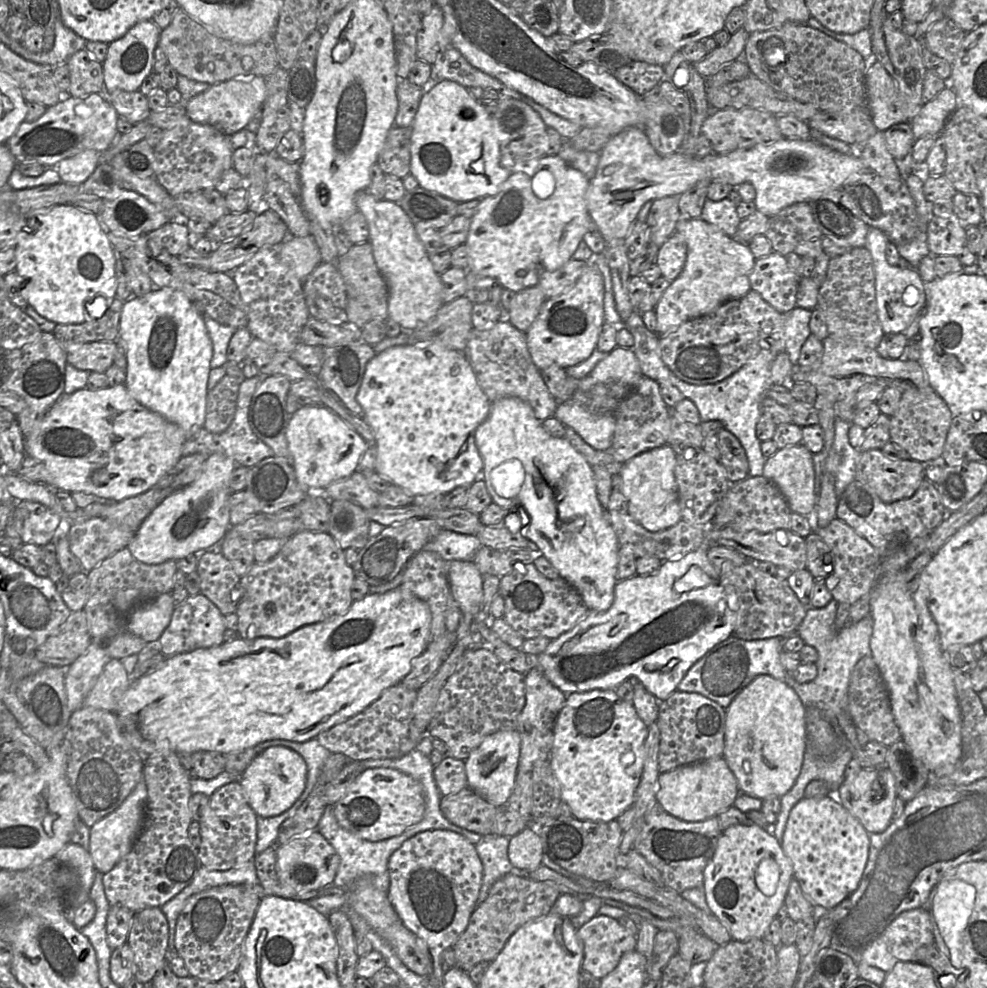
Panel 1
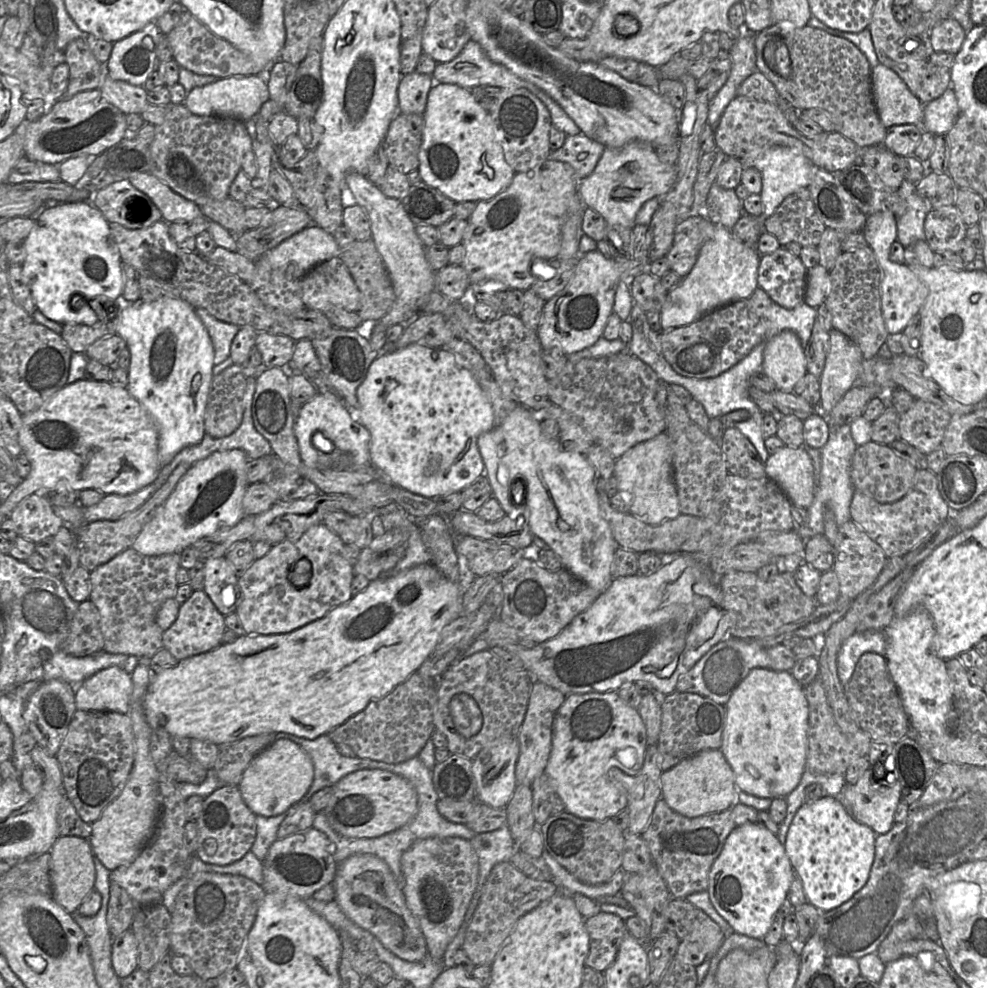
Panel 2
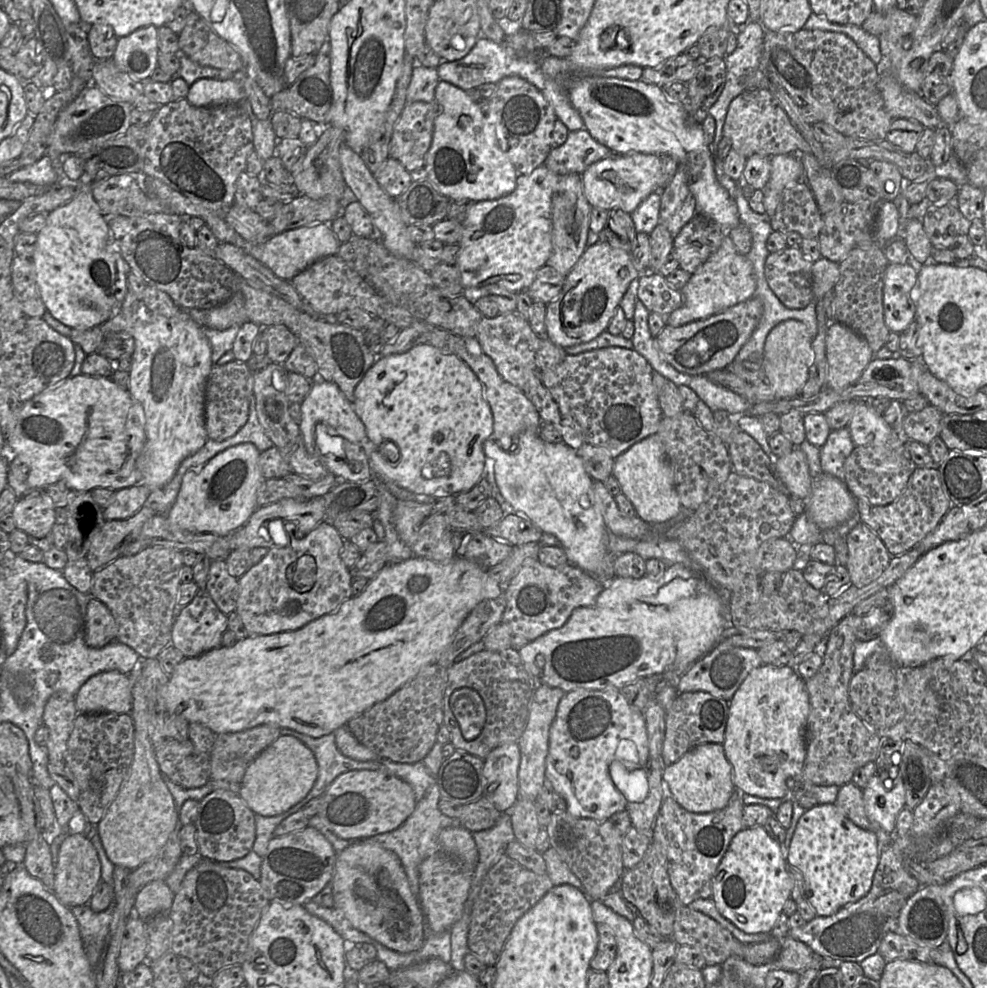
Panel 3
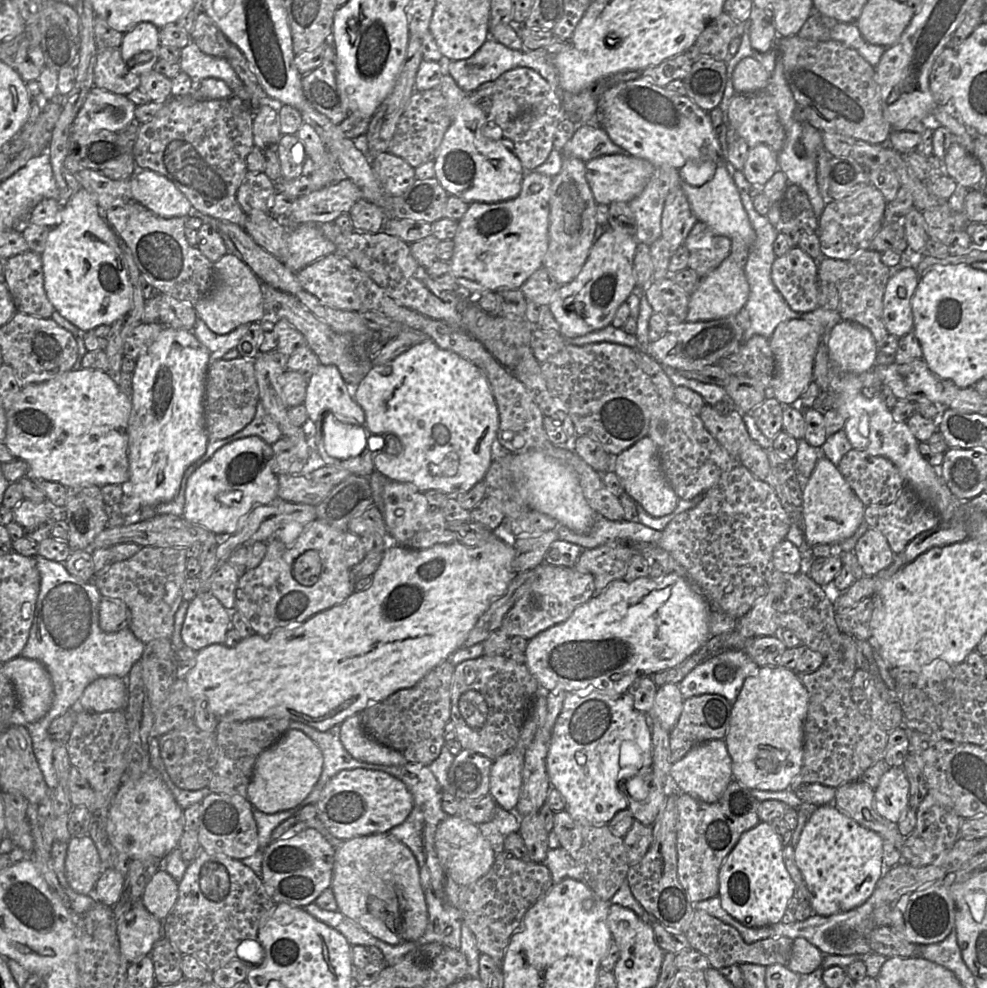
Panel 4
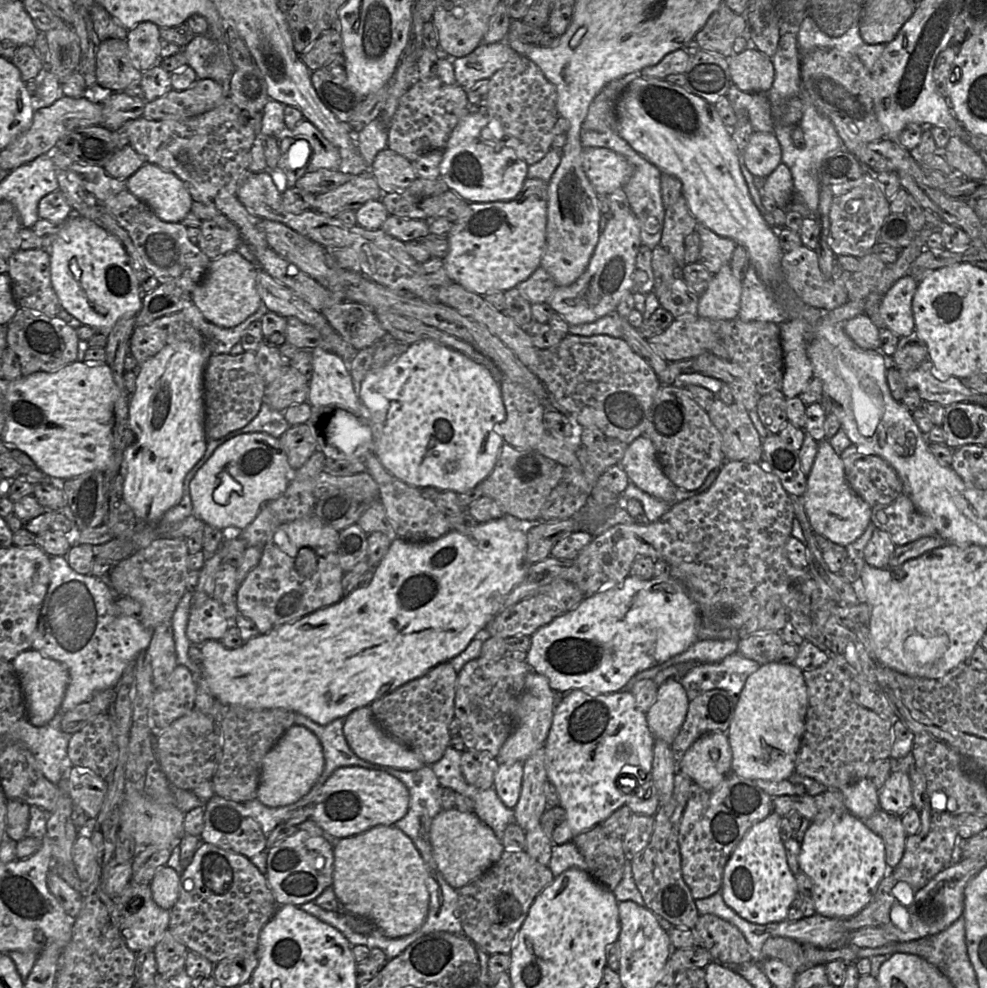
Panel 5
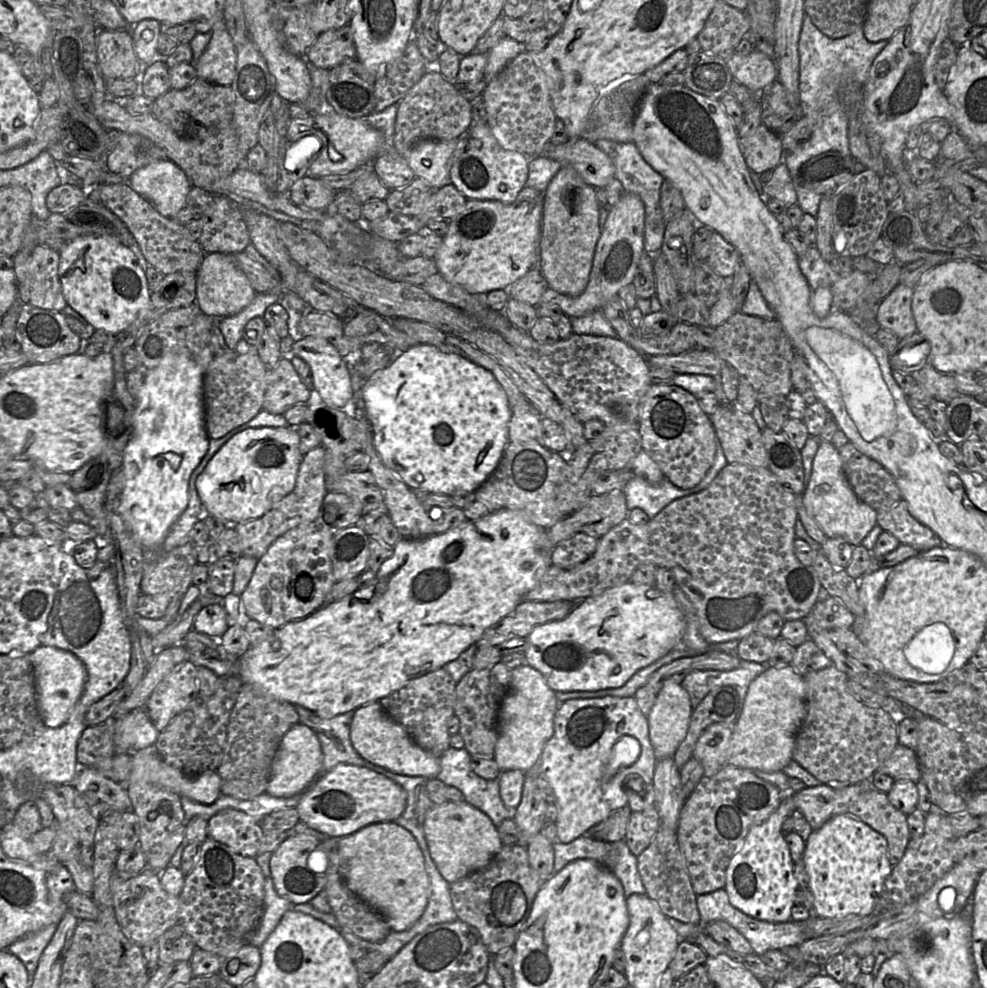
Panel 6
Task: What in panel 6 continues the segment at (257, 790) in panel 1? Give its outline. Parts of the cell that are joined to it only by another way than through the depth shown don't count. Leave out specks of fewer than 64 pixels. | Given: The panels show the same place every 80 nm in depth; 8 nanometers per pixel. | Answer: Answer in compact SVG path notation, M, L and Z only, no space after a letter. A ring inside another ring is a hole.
M302 723L293 725L282 737L271 764L266 793L288 798L302 792L313 780L323 763L321 743L316 733Z

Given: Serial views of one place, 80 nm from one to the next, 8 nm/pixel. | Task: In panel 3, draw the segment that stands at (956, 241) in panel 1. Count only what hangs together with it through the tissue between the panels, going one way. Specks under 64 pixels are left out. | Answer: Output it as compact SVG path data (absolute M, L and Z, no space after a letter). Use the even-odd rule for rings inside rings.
M928 203L923 226L932 246L950 248L958 236L968 234L971 221L950 204L933 206Z

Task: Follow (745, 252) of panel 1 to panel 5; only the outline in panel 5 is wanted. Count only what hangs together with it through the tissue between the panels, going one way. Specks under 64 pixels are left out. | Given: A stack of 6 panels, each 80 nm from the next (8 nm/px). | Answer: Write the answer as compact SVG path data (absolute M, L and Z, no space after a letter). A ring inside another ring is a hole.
M730 264L713 275L706 291L699 297L697 316L712 321L737 318L742 282L732 273Z

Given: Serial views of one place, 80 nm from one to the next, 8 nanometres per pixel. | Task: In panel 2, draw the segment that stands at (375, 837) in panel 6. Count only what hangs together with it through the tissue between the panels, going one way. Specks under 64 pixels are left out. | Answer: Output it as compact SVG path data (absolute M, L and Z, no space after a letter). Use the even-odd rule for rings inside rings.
M355 854L337 863L332 884L336 902L345 915L377 937L403 960L420 962L428 955L426 938L420 924L408 908L402 889L388 864L373 854Z

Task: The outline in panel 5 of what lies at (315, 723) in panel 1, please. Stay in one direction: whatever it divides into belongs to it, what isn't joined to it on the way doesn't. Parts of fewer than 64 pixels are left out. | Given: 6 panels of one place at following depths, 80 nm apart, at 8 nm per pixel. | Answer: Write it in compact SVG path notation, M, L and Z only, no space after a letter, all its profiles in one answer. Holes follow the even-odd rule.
M504 514L499 519L478 524L468 533L449 531L440 538L427 542L395 539L391 542L386 555L375 568L373 580L368 587L364 589L356 588L338 603L297 621L282 625L267 634L246 640L238 648L228 649L219 640L207 640L202 643L200 666L210 693L224 706L239 705L249 709L284 708L302 714L321 725L328 724L339 717L346 717L359 707L369 706L373 701L393 692L407 682L423 676L440 663L447 662L459 655L473 639L486 638L485 628L487 624L503 610L506 598L523 581L529 566L531 566L526 562L527 531L528 529L511 528Z

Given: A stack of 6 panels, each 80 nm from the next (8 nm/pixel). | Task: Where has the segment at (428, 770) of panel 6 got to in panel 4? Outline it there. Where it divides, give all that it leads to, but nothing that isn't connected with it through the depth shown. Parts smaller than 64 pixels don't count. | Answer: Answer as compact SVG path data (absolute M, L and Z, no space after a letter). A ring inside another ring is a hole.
M359 714L346 718L340 724L340 740L348 753L358 761L382 765L409 763L400 752L371 739L363 730Z

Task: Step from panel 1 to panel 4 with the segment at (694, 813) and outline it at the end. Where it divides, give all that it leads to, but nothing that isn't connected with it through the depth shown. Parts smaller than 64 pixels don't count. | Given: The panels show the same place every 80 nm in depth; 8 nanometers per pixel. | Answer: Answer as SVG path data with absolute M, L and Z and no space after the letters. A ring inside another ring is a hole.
M709 740L694 746L683 758L672 764L669 780L678 792L689 794L705 803L717 802L733 780L732 760L725 740Z

